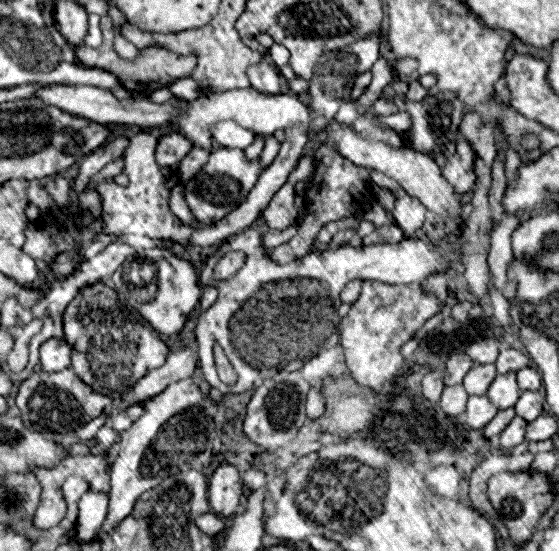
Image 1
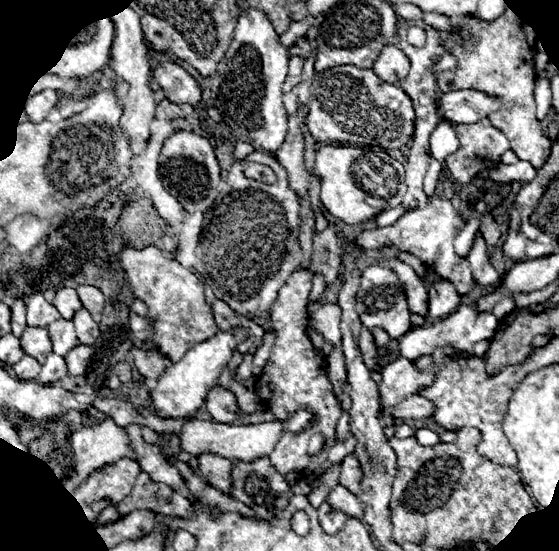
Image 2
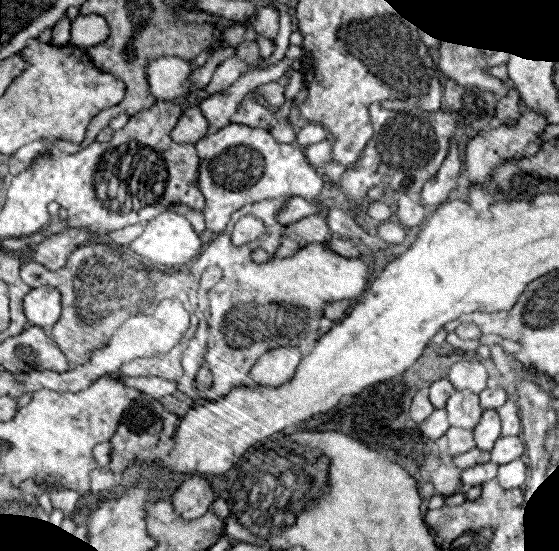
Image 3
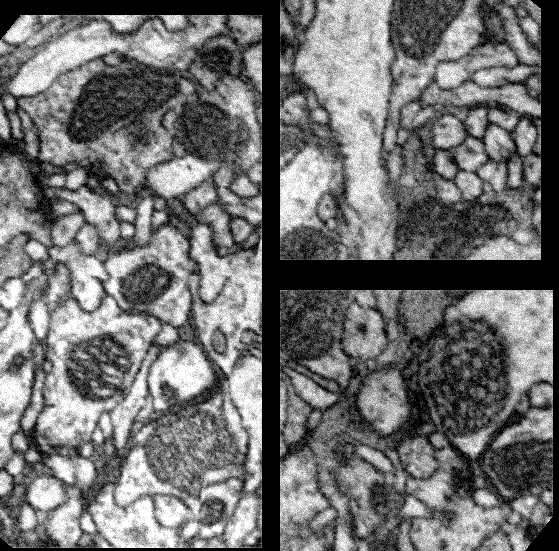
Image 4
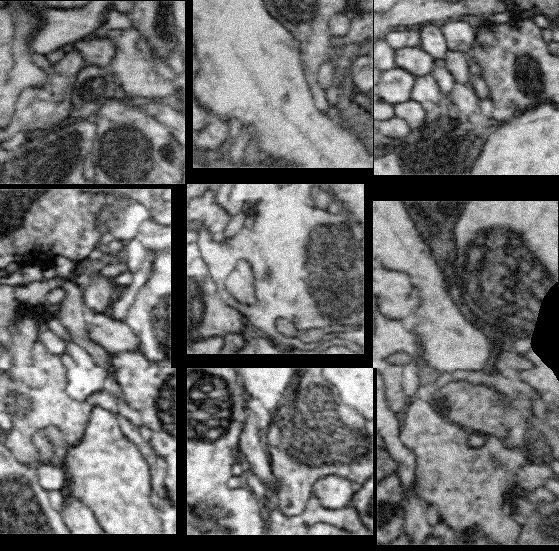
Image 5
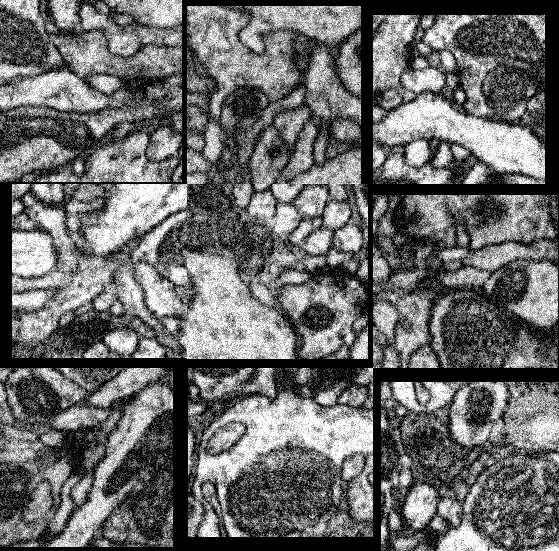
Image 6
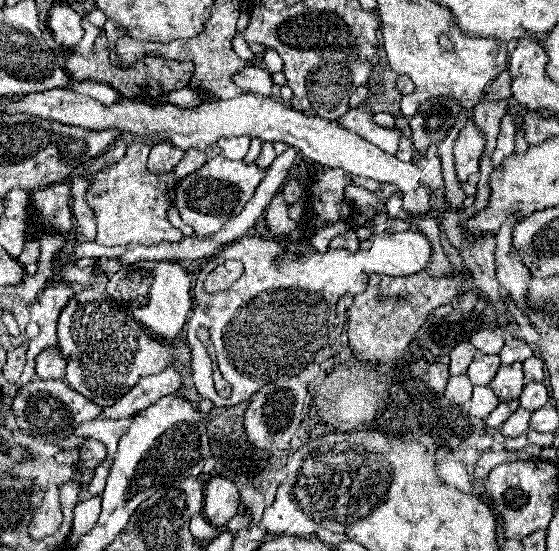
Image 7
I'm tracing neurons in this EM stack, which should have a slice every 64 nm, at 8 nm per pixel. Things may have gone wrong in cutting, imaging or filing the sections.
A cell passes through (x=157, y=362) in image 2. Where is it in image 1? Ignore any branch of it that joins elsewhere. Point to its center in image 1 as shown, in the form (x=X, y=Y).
(x=438, y=284)

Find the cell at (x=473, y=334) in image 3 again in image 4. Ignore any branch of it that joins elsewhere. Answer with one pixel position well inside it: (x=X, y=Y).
(x=407, y=115)

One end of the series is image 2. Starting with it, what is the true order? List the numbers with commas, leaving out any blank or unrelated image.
2, 1, 7, 6, 4, 5, 3

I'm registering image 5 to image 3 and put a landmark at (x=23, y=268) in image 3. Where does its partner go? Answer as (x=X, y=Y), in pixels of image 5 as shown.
(x=292, y=512)

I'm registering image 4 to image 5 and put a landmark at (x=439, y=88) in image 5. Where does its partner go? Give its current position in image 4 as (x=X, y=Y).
(x=508, y=179)

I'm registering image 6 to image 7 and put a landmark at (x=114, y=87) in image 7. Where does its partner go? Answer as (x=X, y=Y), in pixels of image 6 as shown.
(x=114, y=74)

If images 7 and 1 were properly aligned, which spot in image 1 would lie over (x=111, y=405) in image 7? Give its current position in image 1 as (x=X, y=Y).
(x=116, y=395)

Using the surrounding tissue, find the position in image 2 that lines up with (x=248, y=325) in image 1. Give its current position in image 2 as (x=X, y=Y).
(x=269, y=218)

